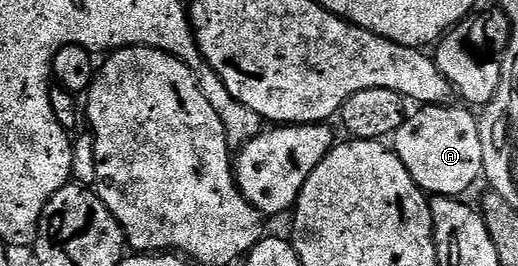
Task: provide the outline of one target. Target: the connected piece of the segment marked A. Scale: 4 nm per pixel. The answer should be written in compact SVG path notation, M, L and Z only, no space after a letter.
M420 107L415 110L419 112L412 116L410 113L404 119L393 137L393 151L401 158L405 170L409 170L413 182L431 196L462 197L462 192L480 183L483 174L481 130L476 113L459 107Z

